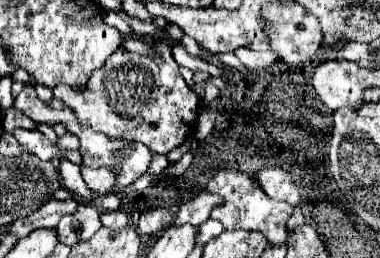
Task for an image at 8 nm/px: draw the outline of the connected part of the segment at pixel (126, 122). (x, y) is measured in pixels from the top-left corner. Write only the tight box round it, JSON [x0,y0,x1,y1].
[54,40,200,154]

